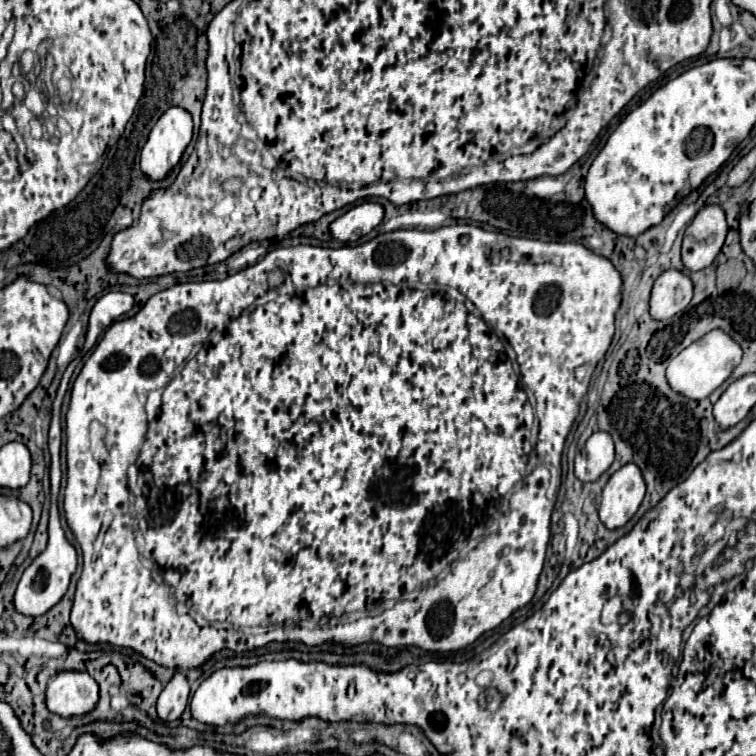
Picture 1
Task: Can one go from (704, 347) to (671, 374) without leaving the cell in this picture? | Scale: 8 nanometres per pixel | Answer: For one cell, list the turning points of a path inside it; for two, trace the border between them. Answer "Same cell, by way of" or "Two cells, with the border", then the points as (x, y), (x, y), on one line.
Same cell, by way of (693, 370)

